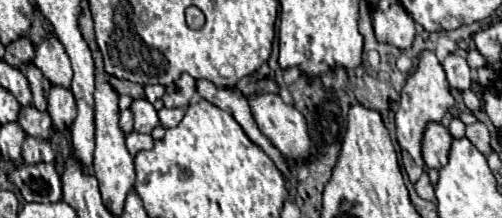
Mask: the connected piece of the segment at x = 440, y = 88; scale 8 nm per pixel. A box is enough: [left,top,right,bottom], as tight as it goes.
[396,52,454,184]

